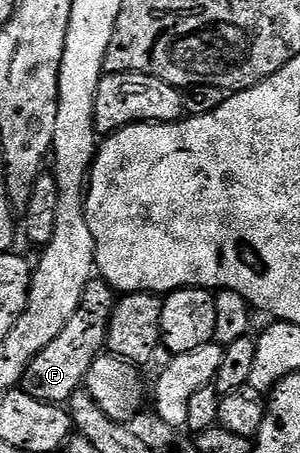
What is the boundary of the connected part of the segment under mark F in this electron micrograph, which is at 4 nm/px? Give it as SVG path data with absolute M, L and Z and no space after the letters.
M94 277L83 289L83 297L79 309L75 309L75 317L67 321L67 329L43 349L31 361L27 373L21 379L20 390L31 393L31 397L39 397L39 401L68 404L70 397L82 390L91 365L103 354L109 342L109 322L117 304L118 296L112 287L100 277Z

